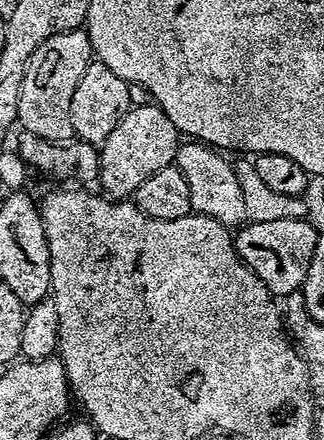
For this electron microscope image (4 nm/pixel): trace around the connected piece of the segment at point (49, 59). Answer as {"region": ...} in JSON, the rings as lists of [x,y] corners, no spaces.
{"region":[[[83,28],[50,35],[50,39],[30,55],[30,63],[26,63],[22,91],[18,95],[19,128],[51,141],[73,140],[70,99],[74,99],[74,87],[78,87],[78,79],[93,60],[92,44]]]}

